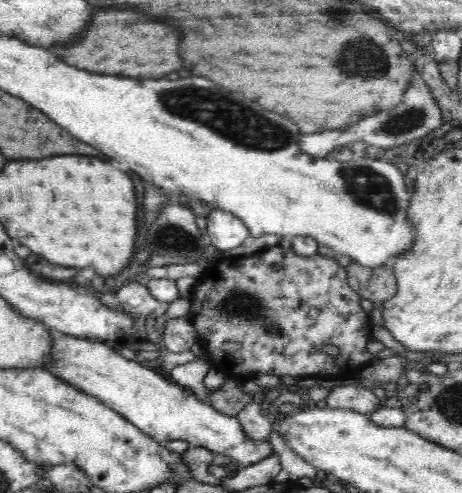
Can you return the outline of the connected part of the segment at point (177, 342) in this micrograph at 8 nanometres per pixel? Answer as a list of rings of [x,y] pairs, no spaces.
[[[173,318],[164,325],[163,344],[169,352],[191,351],[197,338],[198,334],[189,318]]]

